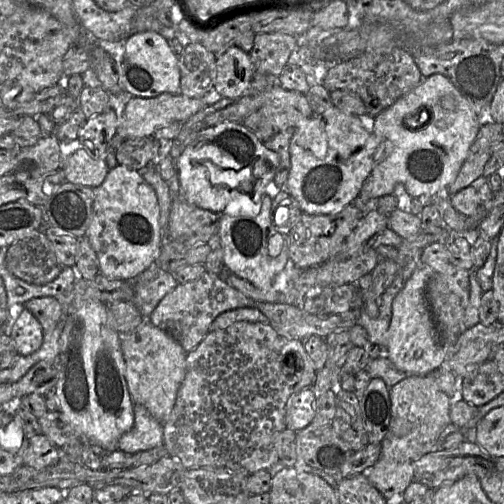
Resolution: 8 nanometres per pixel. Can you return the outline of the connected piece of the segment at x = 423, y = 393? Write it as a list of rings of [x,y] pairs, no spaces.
[[[436,373],[425,376],[411,375],[389,388],[391,420],[381,443],[377,462],[368,469],[367,478],[389,503],[400,500],[414,480],[414,465],[429,452],[438,451],[437,441],[444,428],[451,423],[452,398],[441,390]]]

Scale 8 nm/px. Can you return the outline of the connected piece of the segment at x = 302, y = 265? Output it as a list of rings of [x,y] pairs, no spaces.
[[[351,203],[333,214],[304,213],[288,235],[290,260],[300,270],[307,270],[333,258],[341,251],[346,239],[363,217],[363,211],[355,203]]]

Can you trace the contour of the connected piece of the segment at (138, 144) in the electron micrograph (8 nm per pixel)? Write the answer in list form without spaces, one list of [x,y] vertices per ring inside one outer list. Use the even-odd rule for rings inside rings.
[[[151,137],[129,139],[121,144],[116,151],[118,165],[141,171],[151,165],[158,154],[158,140]]]

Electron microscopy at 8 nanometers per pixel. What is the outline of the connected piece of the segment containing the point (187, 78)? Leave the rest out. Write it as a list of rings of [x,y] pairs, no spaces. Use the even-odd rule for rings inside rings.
[[[190,43],[178,57],[180,93],[189,98],[202,98],[214,88],[216,55],[201,43]]]

